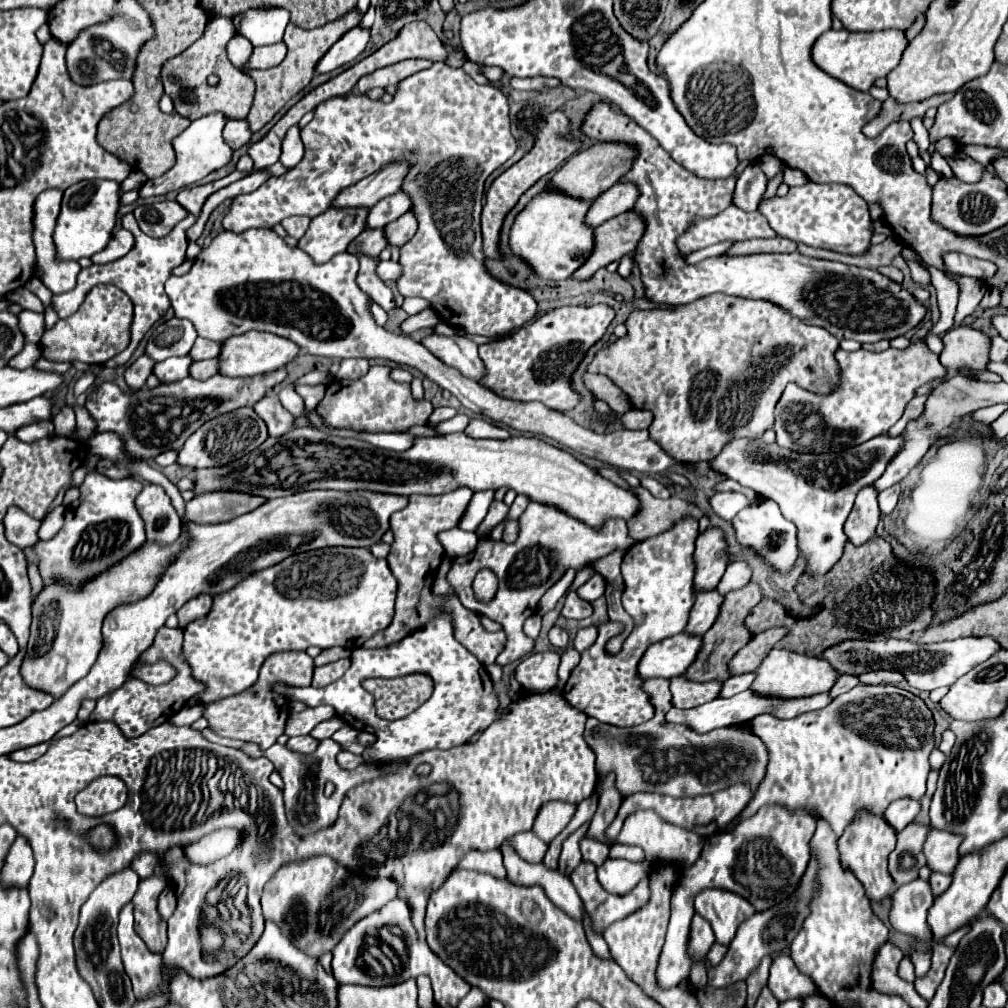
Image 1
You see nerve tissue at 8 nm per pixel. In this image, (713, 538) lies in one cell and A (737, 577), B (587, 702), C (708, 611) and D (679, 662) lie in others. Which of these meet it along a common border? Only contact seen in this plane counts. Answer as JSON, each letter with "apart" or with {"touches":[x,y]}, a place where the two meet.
{"A":{"touches":[722,575]},"B":{"touches":[694,564]},"C":{"touches":[706,591]},"D":"apart"}

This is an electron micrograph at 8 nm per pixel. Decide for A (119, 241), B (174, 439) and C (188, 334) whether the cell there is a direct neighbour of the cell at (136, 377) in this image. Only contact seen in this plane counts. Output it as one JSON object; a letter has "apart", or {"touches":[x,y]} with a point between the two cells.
{"A":"apart","B":{"touches":[137,391]},"C":{"touches":[150,358]}}

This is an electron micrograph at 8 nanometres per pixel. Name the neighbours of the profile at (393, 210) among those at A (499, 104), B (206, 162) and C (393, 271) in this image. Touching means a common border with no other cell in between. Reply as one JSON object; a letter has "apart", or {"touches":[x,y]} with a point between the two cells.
{"A":{"touches":[408,197]},"B":"apart","C":"apart"}

